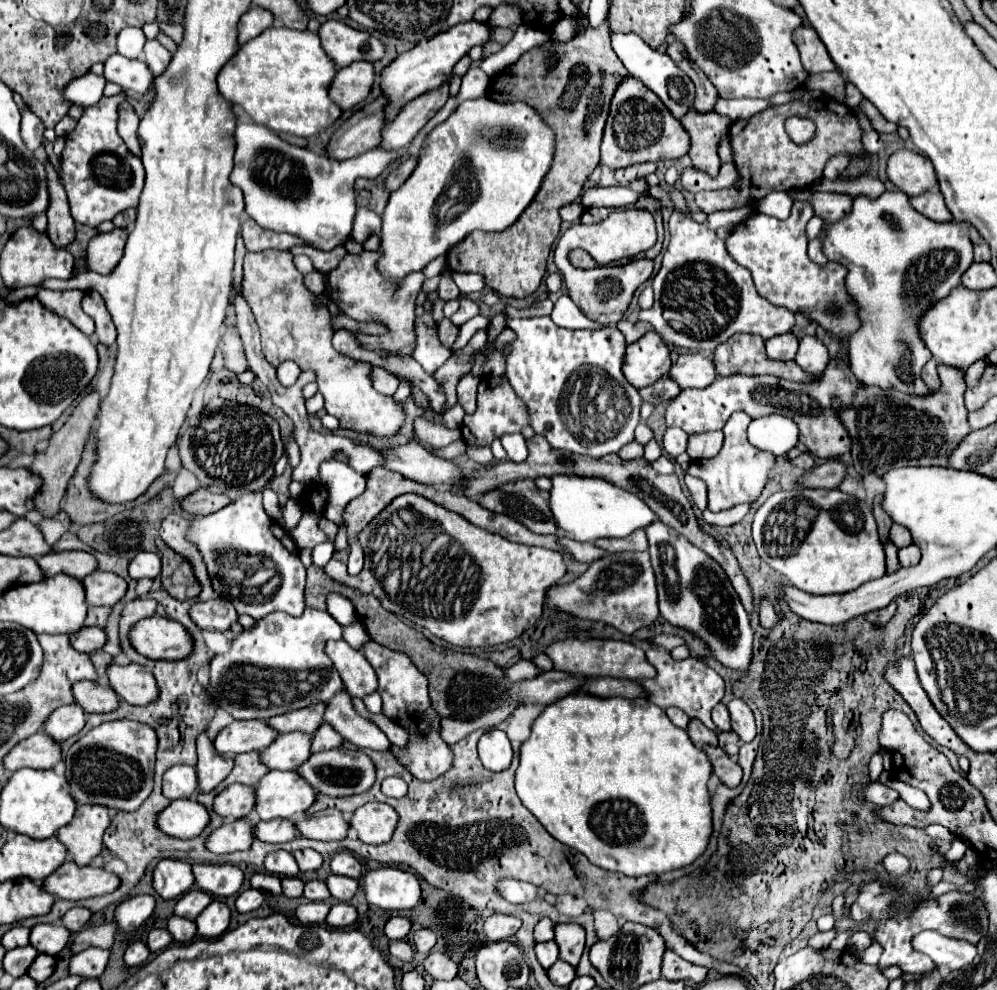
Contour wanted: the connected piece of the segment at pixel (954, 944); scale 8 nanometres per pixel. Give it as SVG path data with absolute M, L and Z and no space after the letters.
M920 932L912 940L914 948L928 954L936 966L960 970L962 966L970 964L976 956L976 946L964 942L940 936L938 932Z

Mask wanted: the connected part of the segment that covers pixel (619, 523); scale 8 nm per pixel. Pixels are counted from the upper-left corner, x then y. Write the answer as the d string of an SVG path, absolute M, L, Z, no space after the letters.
M560 474L560 476L552 476L550 480L552 480L552 488L550 488L548 506L552 508L554 522L566 536L570 536L576 542L594 542L598 538L626 538L636 528L646 528L650 522L656 520L656 516L650 512L650 508L646 508L646 504L636 494L632 494L600 476Z

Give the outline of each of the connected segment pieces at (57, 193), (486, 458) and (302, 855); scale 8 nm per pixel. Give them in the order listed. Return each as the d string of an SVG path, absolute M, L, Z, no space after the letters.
M46 162L46 172L48 172L48 188L50 188L50 208L46 212L48 238L52 240L52 244L56 244L56 248L68 248L68 244L72 244L76 238L76 226L70 216L68 198L50 162Z
M466 444L466 454L468 458L472 458L474 462L478 462L480 466L490 466L494 464L494 456L492 456L492 450L490 448L472 448L470 444Z
M308 848L306 850L296 850L292 856L296 858L302 872L318 870L322 866L322 856L318 852L314 852L314 850L308 850Z

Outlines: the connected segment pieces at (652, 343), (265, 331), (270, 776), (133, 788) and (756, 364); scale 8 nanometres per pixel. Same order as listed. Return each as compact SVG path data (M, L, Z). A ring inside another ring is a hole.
M650 330L638 342L628 346L624 376L632 386L640 390L668 374L670 366L672 362L666 342L660 338L658 332Z
M288 250L248 252L244 258L242 294L258 320L266 360L274 366L292 360L302 370L316 372L316 384L326 400L326 412L338 418L342 428L376 436L398 432L404 422L402 404L394 404L392 396L378 394L372 388L370 364L350 360L332 348L334 330L330 326L330 312L324 306L314 306L316 296L304 286L304 276L296 270Z
M270 770L256 788L256 812L262 820L272 820L272 818L292 818L298 812L306 812L316 798L314 788L302 780L296 770L292 772L282 772L282 770Z
M134 720L104 722L74 742L66 754L66 780L76 804L100 804L110 810L136 810L154 786L156 732Z
M752 334L732 336L728 342L720 344L714 350L714 358L716 358L716 372L720 376L772 374L784 380L794 380L794 382L820 380L820 376L812 376L804 372L794 360L780 362L780 360L768 358L768 354L764 352L764 340Z

